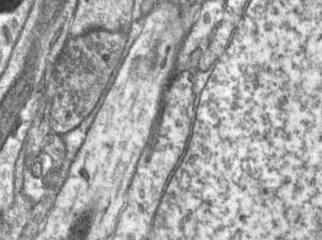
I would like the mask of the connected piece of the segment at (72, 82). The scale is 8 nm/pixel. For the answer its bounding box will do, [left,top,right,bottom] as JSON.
[51,30,128,136]

